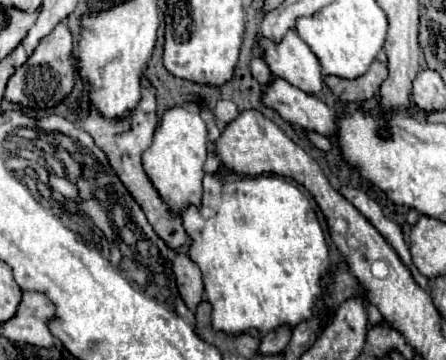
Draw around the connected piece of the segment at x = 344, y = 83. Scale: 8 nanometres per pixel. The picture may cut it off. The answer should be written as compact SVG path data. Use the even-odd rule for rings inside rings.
M374 60L370 70L366 74L362 74L360 78L354 80L344 80L338 76L324 76L324 84L328 84L328 88L346 104L346 102L362 102L372 98L378 90L380 84L386 80L388 70L386 64Z

